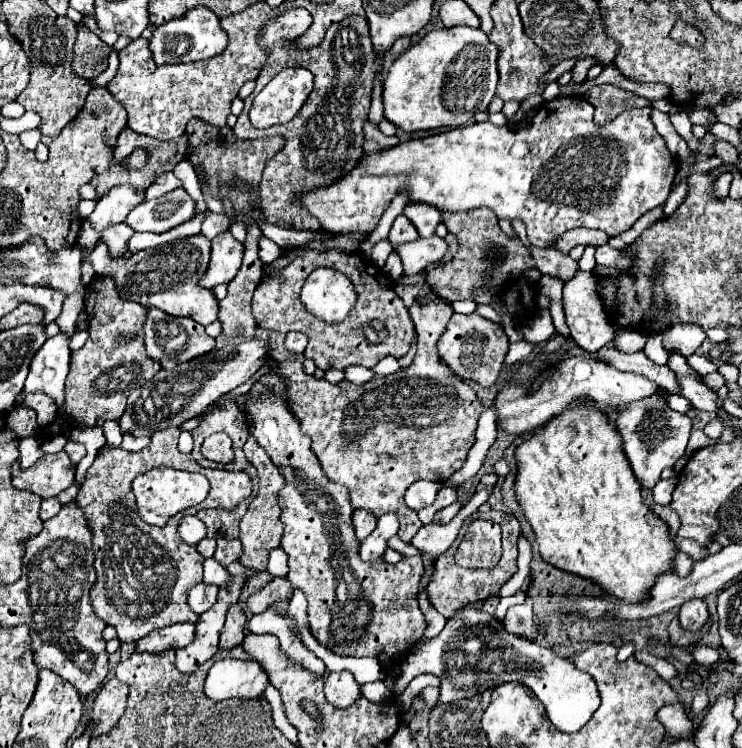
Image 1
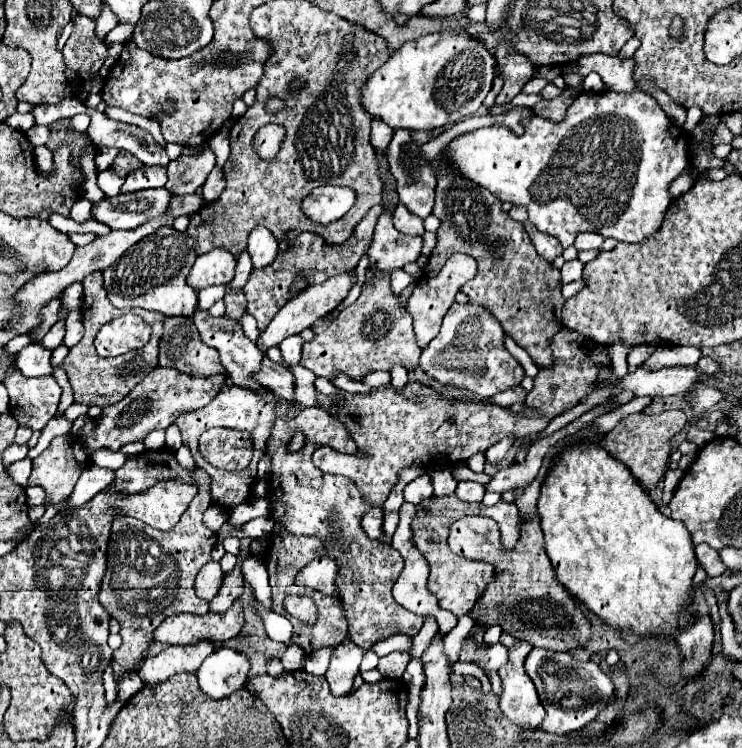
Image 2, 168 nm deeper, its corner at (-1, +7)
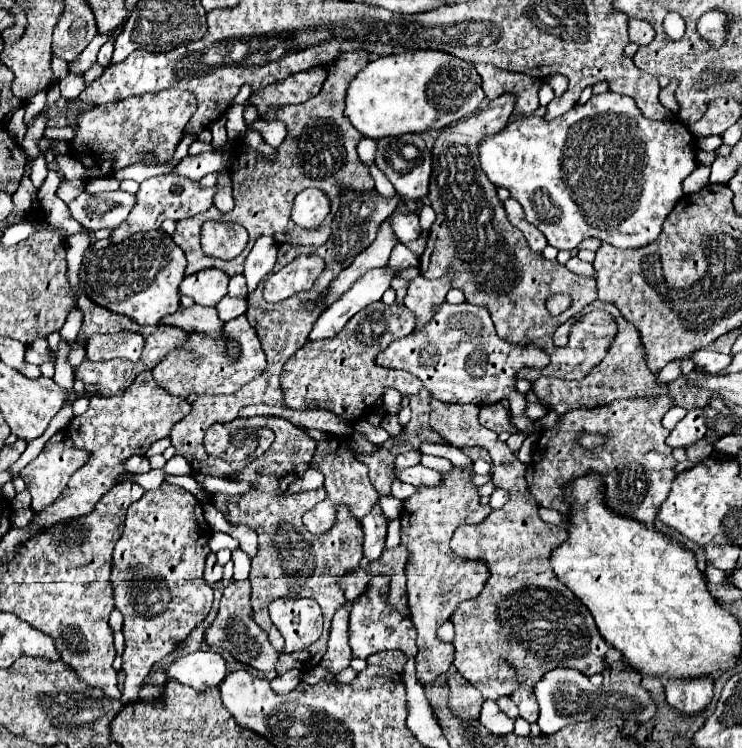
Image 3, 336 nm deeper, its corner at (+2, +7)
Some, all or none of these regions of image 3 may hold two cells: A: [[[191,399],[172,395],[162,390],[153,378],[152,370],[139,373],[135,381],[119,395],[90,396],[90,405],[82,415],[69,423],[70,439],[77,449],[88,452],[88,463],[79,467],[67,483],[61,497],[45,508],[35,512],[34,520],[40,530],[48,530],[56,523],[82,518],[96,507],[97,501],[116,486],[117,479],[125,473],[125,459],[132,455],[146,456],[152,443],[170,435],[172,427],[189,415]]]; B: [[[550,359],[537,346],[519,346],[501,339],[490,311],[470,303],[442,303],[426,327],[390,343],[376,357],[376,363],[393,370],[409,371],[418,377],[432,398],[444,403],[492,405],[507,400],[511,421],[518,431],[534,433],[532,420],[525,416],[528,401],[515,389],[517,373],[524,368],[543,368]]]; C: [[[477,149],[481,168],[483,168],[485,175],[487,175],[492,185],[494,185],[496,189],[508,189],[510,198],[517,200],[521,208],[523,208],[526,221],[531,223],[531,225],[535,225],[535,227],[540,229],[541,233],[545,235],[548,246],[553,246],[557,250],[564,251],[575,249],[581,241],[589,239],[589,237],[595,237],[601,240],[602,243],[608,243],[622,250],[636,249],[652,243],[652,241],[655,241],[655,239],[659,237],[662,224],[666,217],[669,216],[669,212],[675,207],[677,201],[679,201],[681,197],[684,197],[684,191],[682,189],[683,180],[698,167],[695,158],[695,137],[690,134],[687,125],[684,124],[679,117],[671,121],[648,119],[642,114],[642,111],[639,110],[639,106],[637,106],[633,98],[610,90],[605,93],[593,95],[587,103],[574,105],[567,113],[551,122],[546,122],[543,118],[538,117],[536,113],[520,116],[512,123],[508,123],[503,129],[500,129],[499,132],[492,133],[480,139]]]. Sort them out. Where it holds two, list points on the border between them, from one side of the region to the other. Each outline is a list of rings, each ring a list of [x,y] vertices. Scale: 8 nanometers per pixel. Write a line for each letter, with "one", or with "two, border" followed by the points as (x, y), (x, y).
A: one
B: one
C: one

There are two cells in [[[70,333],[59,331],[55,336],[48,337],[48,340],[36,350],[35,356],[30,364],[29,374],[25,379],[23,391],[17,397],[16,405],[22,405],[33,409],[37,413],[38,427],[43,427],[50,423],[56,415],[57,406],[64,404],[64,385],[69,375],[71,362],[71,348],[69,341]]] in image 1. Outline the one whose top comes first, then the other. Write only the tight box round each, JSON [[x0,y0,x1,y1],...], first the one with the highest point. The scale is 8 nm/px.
[[24,331,71,406],[16,391,57,427]]

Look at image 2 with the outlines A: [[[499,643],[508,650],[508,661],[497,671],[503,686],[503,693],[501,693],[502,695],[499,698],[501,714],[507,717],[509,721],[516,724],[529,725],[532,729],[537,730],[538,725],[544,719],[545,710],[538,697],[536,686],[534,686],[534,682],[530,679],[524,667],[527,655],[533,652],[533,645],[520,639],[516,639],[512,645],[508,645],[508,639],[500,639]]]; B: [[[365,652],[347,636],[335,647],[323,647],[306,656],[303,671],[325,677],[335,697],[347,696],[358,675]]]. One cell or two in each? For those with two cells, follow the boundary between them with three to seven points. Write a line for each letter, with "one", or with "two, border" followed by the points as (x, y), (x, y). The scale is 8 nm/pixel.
A: one
B: two, border (335, 647), (329, 656), (327, 669), (324, 673), (325, 676)

